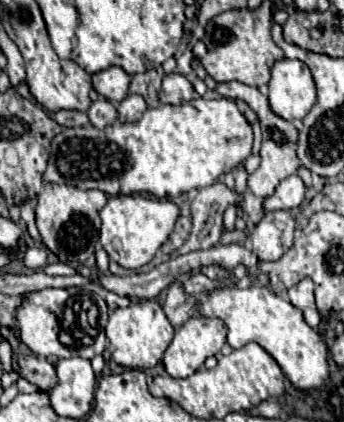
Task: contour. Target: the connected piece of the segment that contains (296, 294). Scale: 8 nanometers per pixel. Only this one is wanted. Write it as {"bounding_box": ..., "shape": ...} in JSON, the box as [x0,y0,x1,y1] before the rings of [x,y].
{"bounding_box":[288,278,320,328],"shape":[[[304,278],[296,286],[292,286],[288,290],[288,298],[296,308],[300,308],[304,312],[304,320],[312,328],[316,328],[320,324],[320,314],[314,304],[314,282],[310,282],[310,278]]]}

